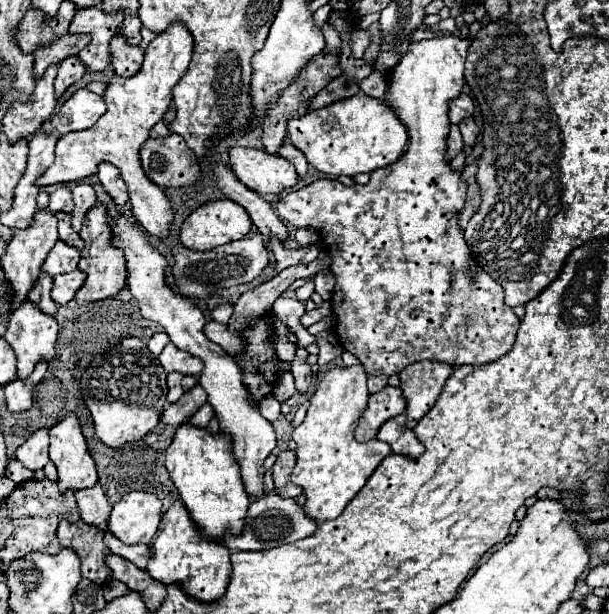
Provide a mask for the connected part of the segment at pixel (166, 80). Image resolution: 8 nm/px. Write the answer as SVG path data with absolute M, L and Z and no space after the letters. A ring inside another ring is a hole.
M173 21L167 27L167 31L161 31L147 45L145 61L133 77L129 77L129 79L119 77L119 75L111 77L111 81L107 83L105 93L103 93L107 111L99 117L99 121L89 129L67 133L57 141L55 161L37 179L39 187L85 179L85 177L97 173L97 165L101 161L107 161L121 171L121 175L129 187L129 201L131 201L131 211L133 211L135 219L151 235L167 237L169 223L173 221L173 211L171 211L169 199L165 197L163 189L157 187L145 175L145 171L141 167L139 151L141 151L141 145L147 141L153 125L157 121L161 121L161 117L165 115L165 111L171 103L171 89L185 75L191 55L193 55L193 37L191 37L189 29L181 21Z

